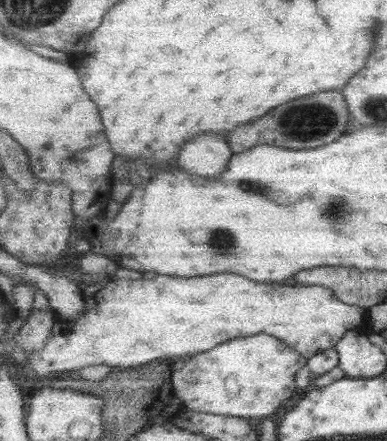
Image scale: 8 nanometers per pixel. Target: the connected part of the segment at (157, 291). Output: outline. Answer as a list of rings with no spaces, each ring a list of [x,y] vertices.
[[[215,274],[205,278],[173,278],[157,276],[153,280],[129,280],[129,278],[106,278],[83,290],[85,311],[75,321],[57,319],[47,346],[41,350],[27,352],[27,366],[39,376],[50,372],[79,370],[85,366],[107,364],[107,366],[139,366],[171,356],[195,356],[207,352],[227,340],[247,338],[255,334],[271,334],[281,338],[297,352],[311,358],[323,350],[335,348],[350,330],[364,330],[368,325],[367,312],[361,306],[343,302],[333,290],[325,286],[296,284],[284,286],[259,284],[239,274]]]

